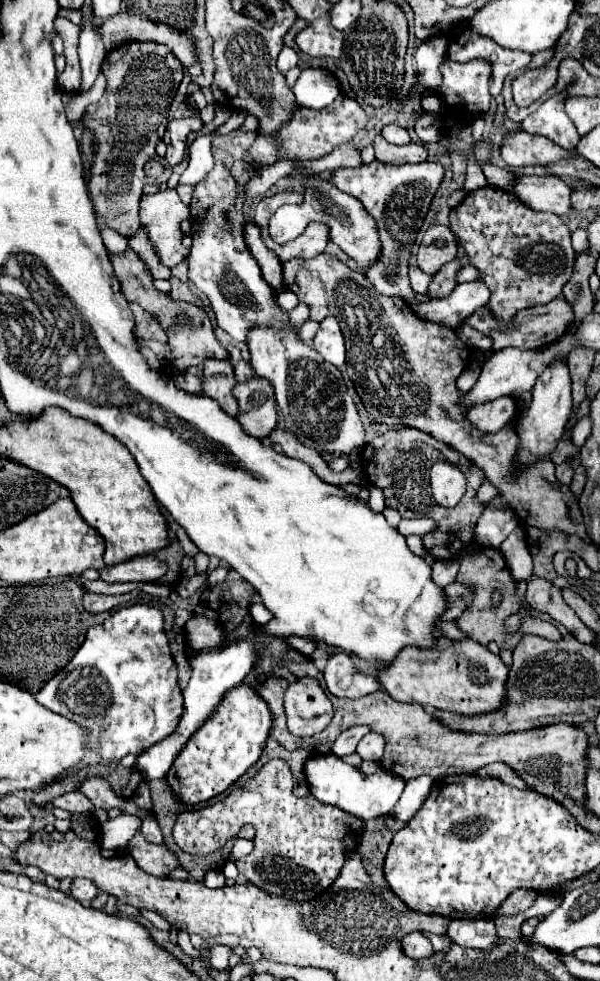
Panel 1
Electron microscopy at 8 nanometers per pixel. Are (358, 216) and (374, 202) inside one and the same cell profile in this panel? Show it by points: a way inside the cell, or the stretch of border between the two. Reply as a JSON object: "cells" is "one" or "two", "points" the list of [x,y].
{"cells":"two","points":[[328,180],[341,192],[360,200],[365,210],[373,218],[376,218],[382,242],[380,258],[374,266],[363,270]]}

